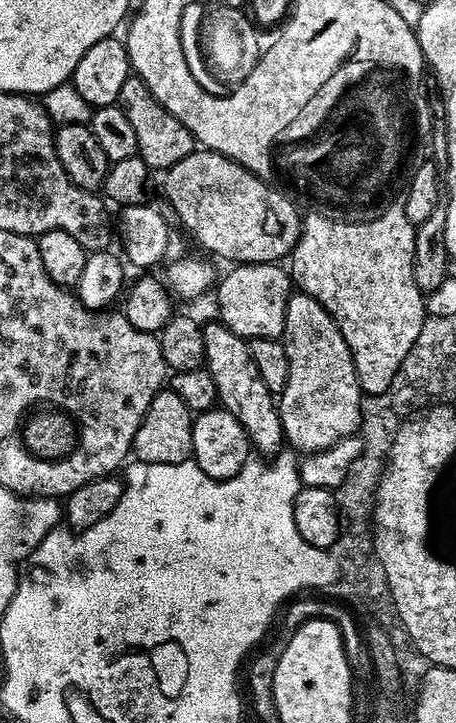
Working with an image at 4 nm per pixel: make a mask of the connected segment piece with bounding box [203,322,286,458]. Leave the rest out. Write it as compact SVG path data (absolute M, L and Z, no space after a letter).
M223 322L203 325L206 354L204 363L214 378L216 395L219 403L248 431L248 443L256 448L261 457L272 458L285 447L284 431L280 421L280 409L277 397L266 390L266 382L258 375L258 366L250 358L248 341L243 336L234 334Z

